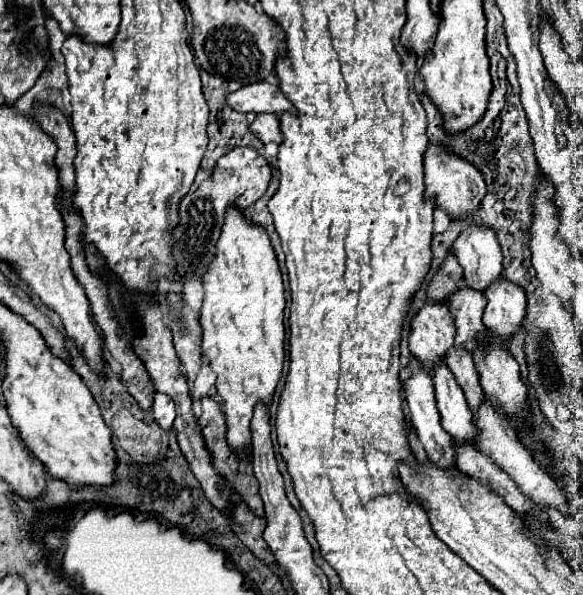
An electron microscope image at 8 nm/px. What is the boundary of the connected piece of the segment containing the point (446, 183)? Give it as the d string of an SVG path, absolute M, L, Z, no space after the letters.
M429 146L427 148L427 152L425 152L425 196L427 196L427 200L433 198L433 202L449 218L461 220L461 218L467 218L471 212L477 212L479 206L481 206L481 200L483 200L485 192L487 192L487 188L485 188L485 182L483 182L483 174L473 164L469 164L467 160L463 160L463 158L451 154L451 152L447 152L441 146Z

